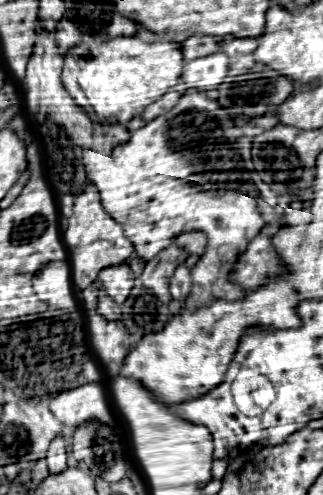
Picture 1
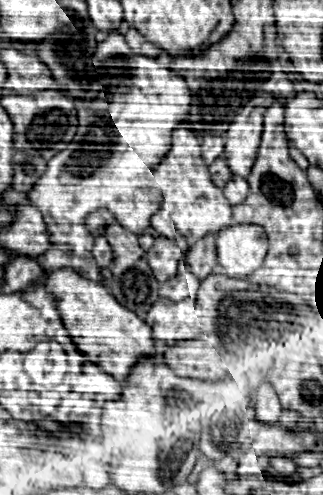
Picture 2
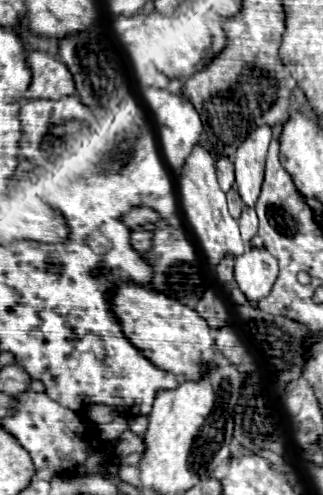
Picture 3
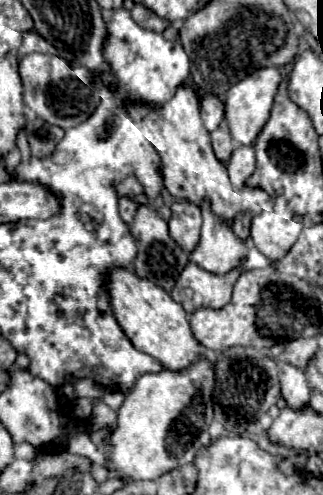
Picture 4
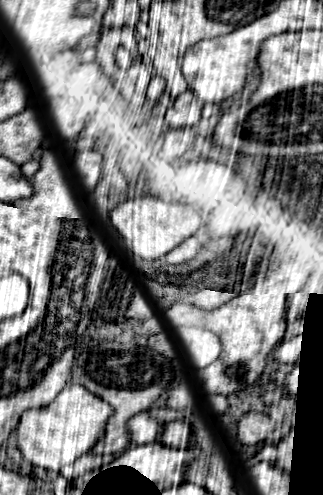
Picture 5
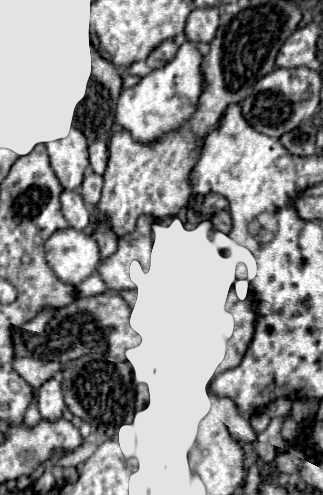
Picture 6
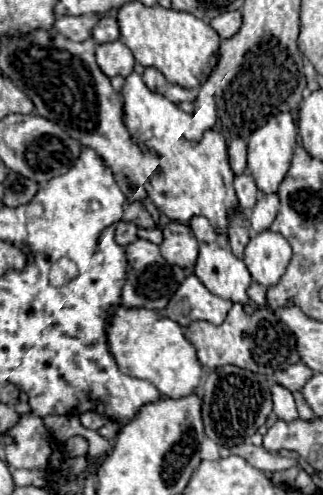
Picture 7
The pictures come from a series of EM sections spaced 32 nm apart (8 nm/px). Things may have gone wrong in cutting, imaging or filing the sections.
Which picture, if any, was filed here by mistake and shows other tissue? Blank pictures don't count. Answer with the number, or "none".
5

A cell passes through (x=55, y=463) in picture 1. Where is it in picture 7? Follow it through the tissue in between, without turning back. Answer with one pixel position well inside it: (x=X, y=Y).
(x=285, y=408)

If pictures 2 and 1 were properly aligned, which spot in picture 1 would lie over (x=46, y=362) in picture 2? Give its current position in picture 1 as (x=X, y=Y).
(x=251, y=392)

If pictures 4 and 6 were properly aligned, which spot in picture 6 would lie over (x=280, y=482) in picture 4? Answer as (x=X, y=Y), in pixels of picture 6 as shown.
(x=80, y=491)

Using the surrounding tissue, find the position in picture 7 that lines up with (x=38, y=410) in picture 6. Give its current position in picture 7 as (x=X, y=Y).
(x=299, y=413)

